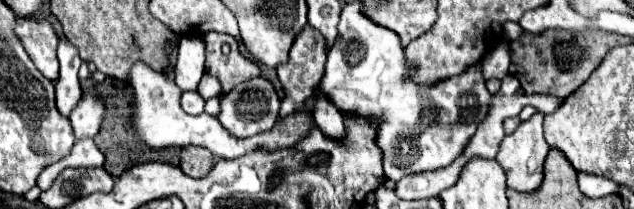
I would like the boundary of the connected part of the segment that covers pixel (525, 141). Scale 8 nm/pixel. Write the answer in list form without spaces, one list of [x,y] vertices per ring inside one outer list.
[[[534,113],[528,121],[522,121],[520,127],[512,135],[506,135],[500,143],[496,161],[502,165],[502,169],[506,173],[508,187],[512,187],[516,191],[532,191],[534,187],[538,187],[542,183],[542,163],[550,149],[544,139],[544,133],[542,133],[542,117],[544,117],[542,113]]]

